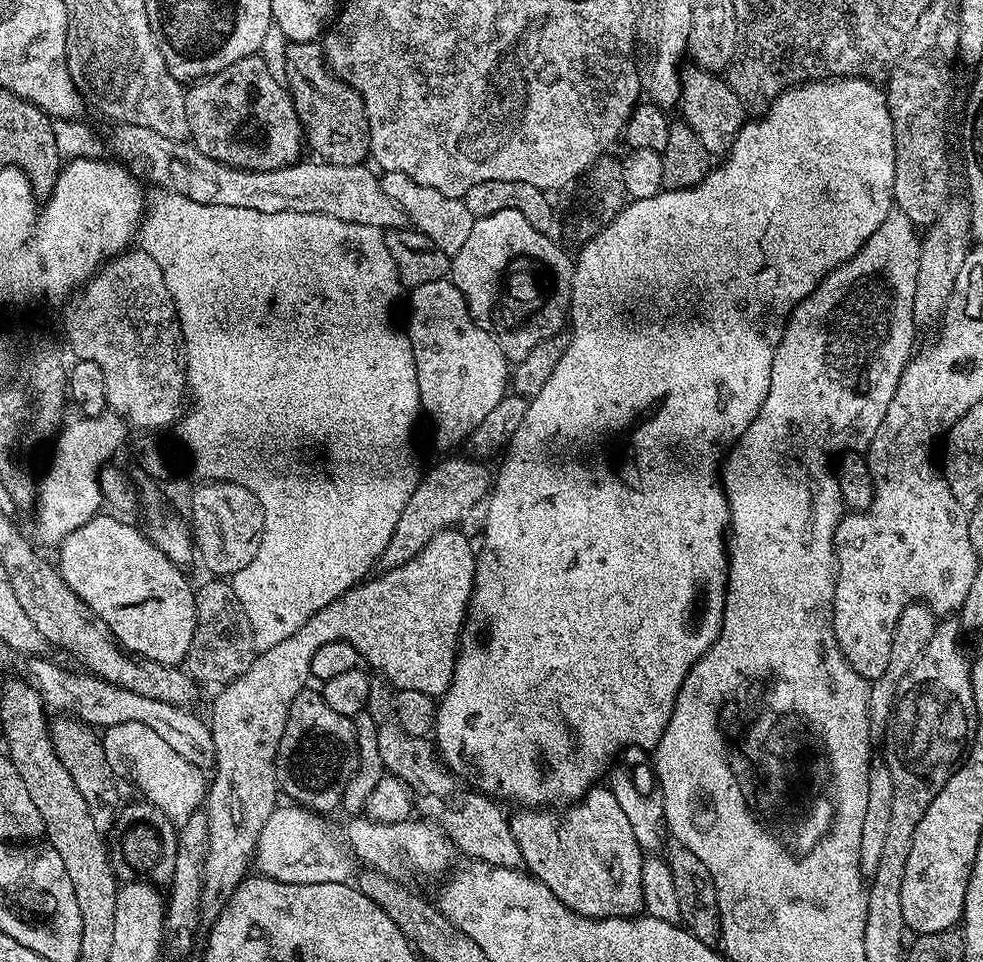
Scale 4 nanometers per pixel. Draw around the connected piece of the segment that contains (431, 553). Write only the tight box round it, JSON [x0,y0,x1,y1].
[238,526,477,744]

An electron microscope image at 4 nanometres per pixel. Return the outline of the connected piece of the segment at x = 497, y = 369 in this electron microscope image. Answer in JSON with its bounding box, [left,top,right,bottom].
[406,279,510,448]

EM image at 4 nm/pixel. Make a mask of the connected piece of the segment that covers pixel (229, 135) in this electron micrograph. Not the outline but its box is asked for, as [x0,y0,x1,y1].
[183,55,302,170]

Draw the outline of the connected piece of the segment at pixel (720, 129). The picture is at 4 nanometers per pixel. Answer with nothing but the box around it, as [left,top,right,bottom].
[680,67,746,154]

